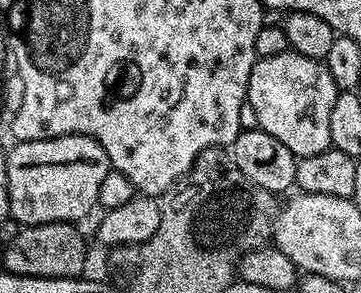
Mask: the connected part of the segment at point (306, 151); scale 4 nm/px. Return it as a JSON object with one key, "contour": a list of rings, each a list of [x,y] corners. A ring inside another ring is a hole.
{"contour":[[[292,49],[275,57],[260,57],[249,78],[247,107],[257,118],[256,126],[271,133],[298,157],[328,151],[331,146],[331,105],[338,89],[320,59],[303,57]]]}

